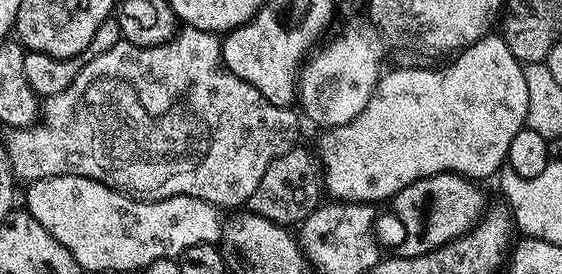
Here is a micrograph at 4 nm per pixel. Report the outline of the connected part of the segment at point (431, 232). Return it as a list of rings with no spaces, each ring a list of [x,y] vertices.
[[[436,174],[415,180],[407,184],[391,199],[391,206],[397,213],[397,218],[401,221],[401,230],[405,235],[401,238],[400,257],[414,258],[423,256],[427,252],[437,250],[440,246],[446,246],[449,242],[462,238],[468,234],[479,222],[481,222],[485,210],[485,194],[480,190],[478,183],[472,178],[467,178],[463,174]]]

